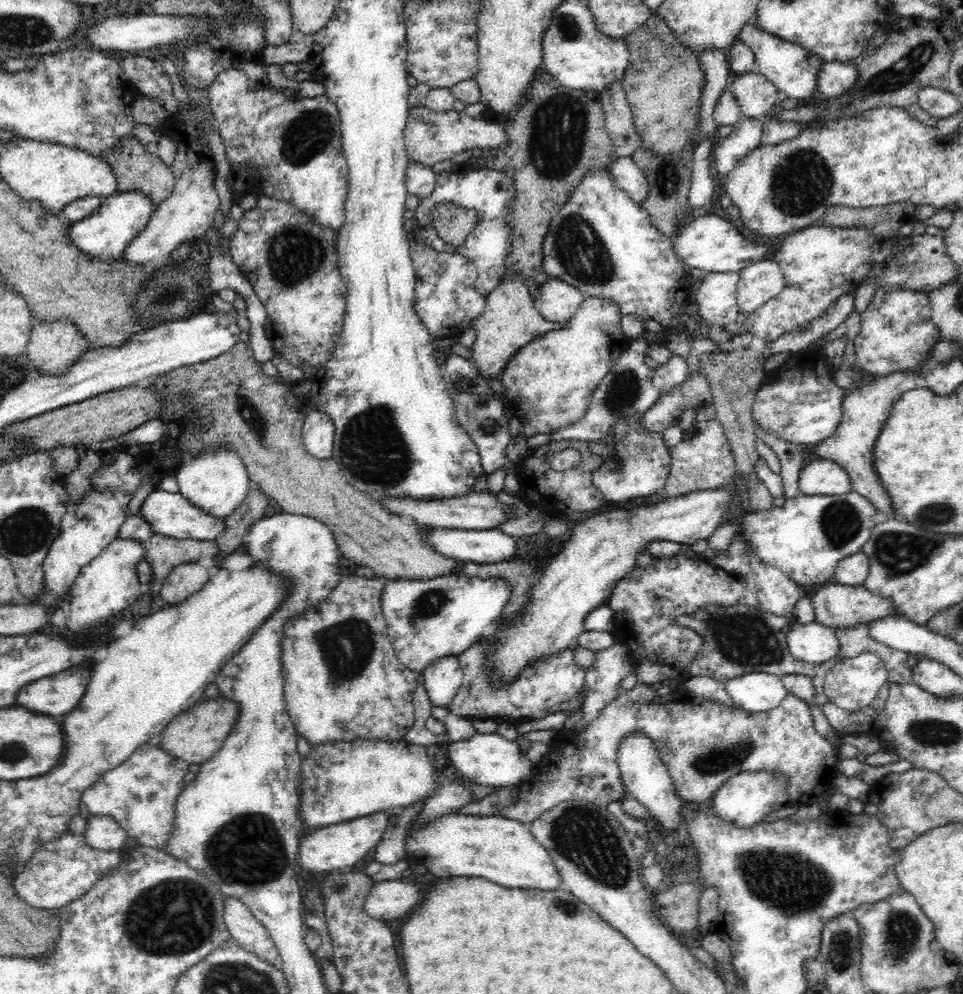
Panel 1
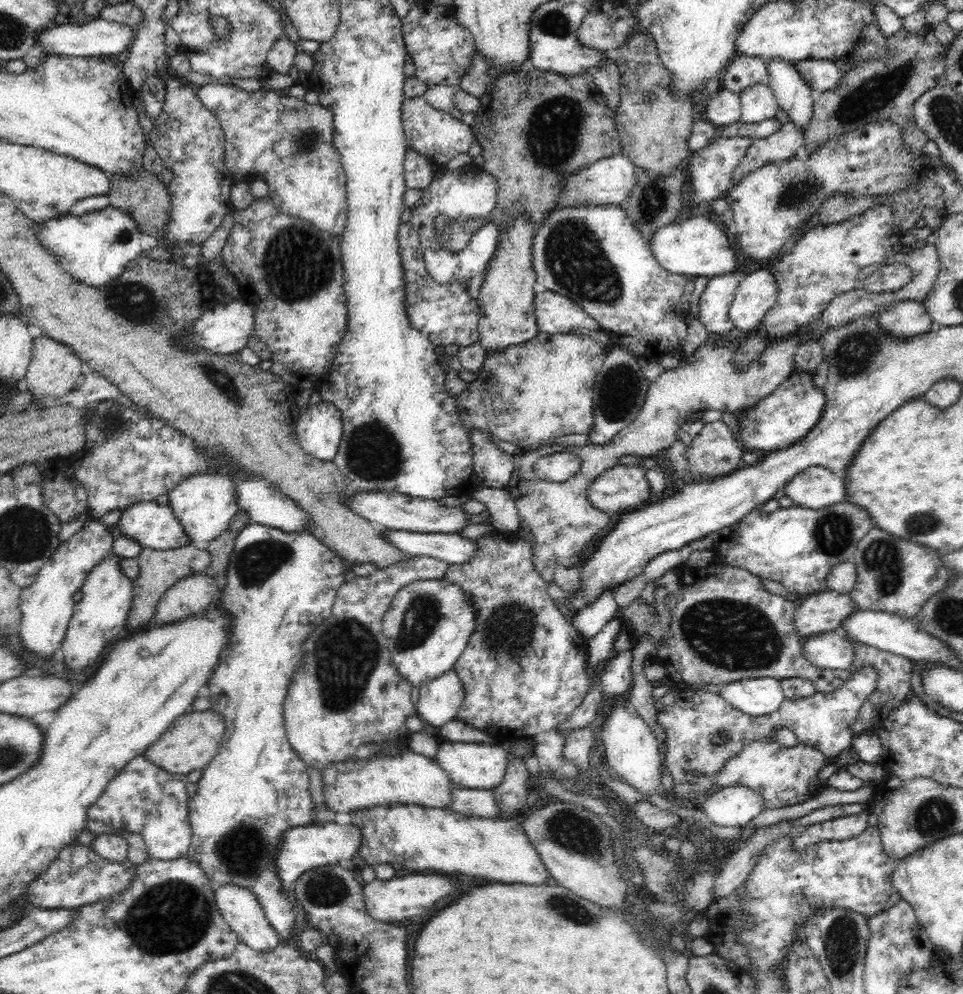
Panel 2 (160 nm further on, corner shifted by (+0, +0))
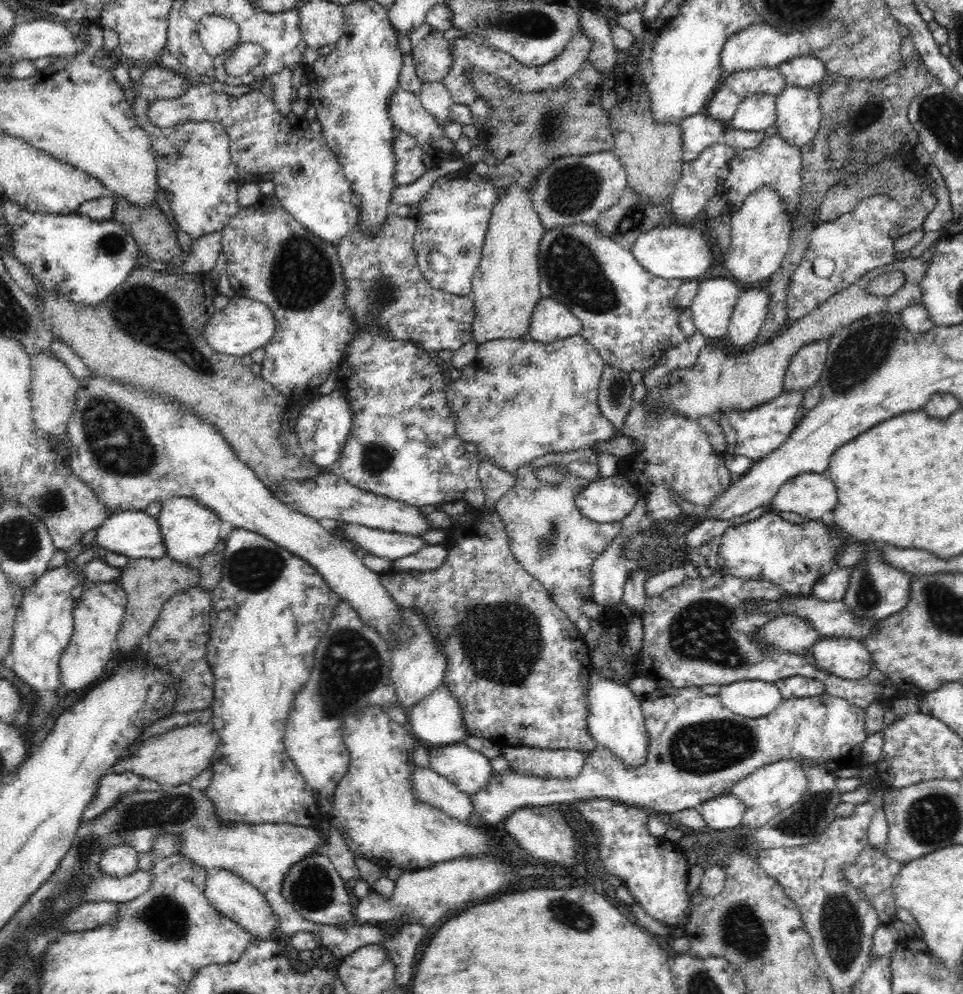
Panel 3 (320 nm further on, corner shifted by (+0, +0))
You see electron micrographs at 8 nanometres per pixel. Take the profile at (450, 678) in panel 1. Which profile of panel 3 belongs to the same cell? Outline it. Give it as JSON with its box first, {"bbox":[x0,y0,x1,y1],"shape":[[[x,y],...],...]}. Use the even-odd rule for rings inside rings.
{"bbox":[408,685,468,747],"shape":[[[440,685],[408,710],[411,733],[430,747],[463,743],[468,729],[447,686]]]}

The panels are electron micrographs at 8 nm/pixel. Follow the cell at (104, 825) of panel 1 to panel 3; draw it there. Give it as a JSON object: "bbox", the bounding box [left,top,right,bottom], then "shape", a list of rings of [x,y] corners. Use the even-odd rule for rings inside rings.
{"bbox":[99,845,139,878],"shape":[[[126,845],[114,846],[103,853],[99,861],[100,872],[114,878],[123,878],[137,872],[139,853]]]}

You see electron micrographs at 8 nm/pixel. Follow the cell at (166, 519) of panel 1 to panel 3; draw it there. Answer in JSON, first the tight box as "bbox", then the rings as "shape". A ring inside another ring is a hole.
{"bbox":[93,510,165,558],"shape":[[[124,510],[109,515],[97,528],[93,544],[102,552],[115,552],[128,558],[162,558],[165,555],[157,518],[148,515],[145,510]]]}

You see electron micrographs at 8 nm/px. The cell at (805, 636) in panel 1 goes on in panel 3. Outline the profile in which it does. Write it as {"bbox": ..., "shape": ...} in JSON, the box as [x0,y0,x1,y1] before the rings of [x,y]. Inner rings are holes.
{"bbox":[811,637,874,680],"shape":[[[820,637],[811,652],[817,664],[844,680],[866,678],[874,666],[866,645],[854,638]]]}

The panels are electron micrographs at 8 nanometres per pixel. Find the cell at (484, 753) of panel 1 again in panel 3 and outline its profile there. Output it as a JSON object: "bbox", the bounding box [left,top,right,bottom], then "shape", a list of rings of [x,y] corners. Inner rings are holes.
{"bbox":[429,743,494,795],"shape":[[[464,743],[430,747],[429,768],[472,795],[482,790],[494,774],[490,758]]]}

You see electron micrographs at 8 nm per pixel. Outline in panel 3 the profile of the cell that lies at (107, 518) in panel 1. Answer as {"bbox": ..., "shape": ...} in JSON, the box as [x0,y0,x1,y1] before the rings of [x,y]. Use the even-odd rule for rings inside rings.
{"bbox":[8,544,102,732],"shape":[[[94,544],[84,547],[74,563],[64,562],[58,568],[44,571],[44,574],[32,586],[24,589],[13,628],[14,636],[8,661],[16,678],[22,680],[29,688],[29,704],[32,710],[28,710],[30,712],[28,730],[32,732],[46,722],[46,718],[54,710],[52,706],[58,706],[56,690],[61,684],[59,662],[71,640],[74,626],[72,611],[75,600],[72,599],[70,590],[77,584],[84,584],[81,573],[83,564],[100,558],[102,553],[102,550]]]}

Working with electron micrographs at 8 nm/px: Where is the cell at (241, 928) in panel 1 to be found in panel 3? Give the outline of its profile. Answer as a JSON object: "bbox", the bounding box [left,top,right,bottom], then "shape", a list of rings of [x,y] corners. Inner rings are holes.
{"bbox":[205,869,277,938],"shape":[[[221,869],[214,876],[208,876],[205,880],[205,896],[211,906],[232,919],[241,930],[252,933],[254,938],[266,938],[276,928],[277,917],[267,899],[255,886],[231,871]]]}

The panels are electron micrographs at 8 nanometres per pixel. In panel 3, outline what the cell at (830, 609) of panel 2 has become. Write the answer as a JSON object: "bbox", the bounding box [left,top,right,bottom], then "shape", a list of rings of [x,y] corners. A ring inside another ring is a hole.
{"bbox":[753,614,820,655],"shape":[[[784,614],[784,616],[774,617],[764,624],[764,628],[760,628],[758,634],[754,634],[753,640],[761,642],[761,644],[769,644],[773,650],[801,655],[805,650],[810,651],[814,643],[818,642],[818,638],[820,638],[820,633],[812,628],[807,620],[795,614]]]}

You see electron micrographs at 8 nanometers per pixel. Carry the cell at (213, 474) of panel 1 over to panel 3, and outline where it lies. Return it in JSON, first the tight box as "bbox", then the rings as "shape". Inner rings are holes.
{"bbox":[157,497,222,567],"shape":[[[175,497],[162,503],[157,523],[164,543],[165,555],[174,562],[198,567],[201,565],[202,556],[214,550],[222,532],[222,520],[218,515],[200,501],[188,497]]]}

